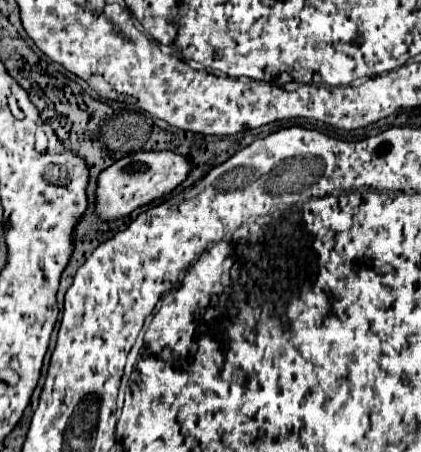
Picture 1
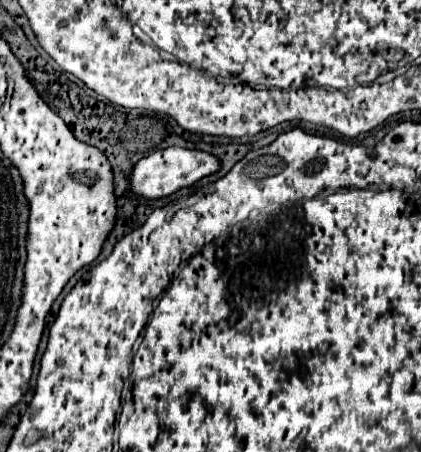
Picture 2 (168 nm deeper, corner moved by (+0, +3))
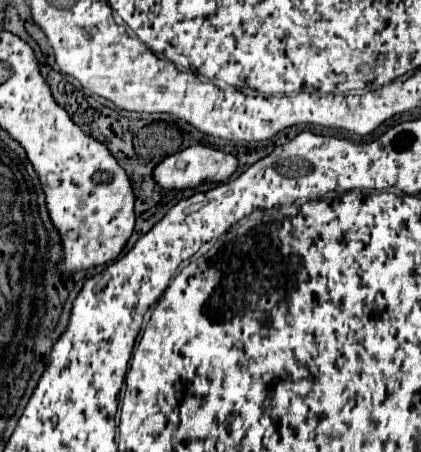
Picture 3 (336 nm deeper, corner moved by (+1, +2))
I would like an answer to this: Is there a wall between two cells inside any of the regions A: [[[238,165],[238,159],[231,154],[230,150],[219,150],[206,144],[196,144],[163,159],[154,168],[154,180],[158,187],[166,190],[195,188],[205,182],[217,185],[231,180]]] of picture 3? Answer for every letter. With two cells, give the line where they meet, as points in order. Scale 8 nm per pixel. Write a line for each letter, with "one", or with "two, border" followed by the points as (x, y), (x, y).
A: one

